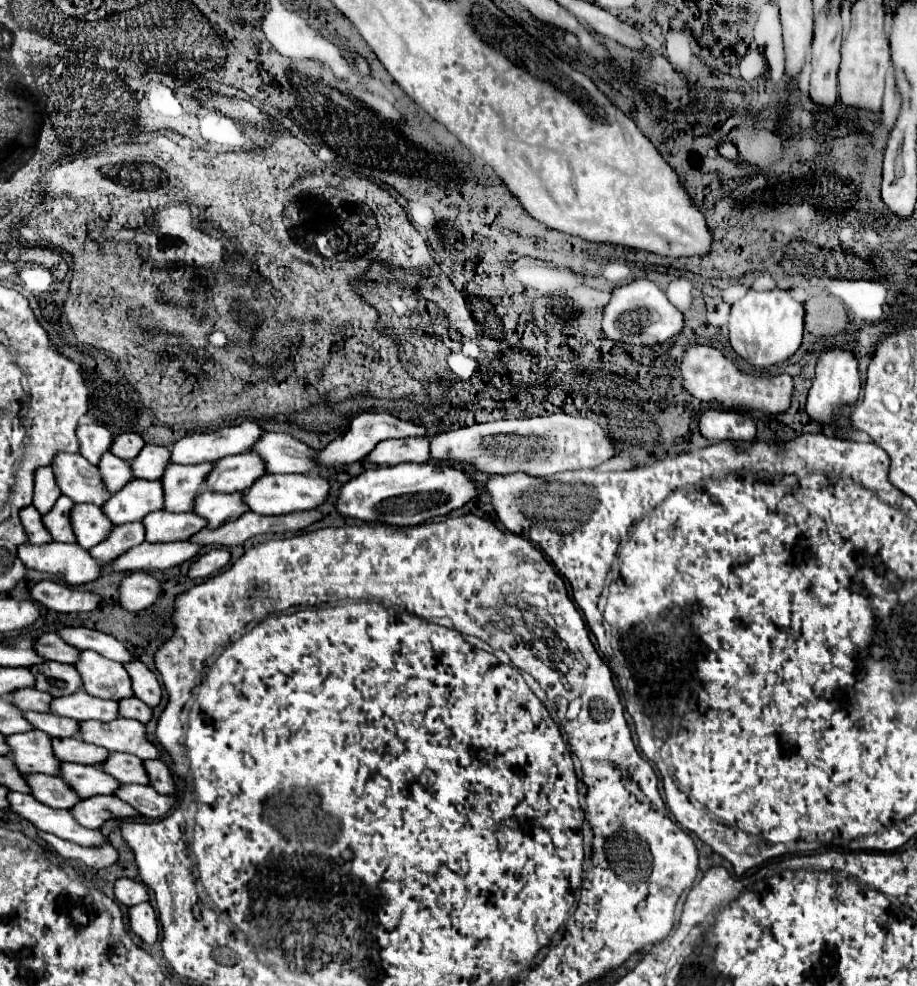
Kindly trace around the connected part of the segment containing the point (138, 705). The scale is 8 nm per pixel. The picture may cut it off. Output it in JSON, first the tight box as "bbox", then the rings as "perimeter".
{"bbox":[120,698,152,724],"perimeter":[[[126,698],[126,700],[120,700],[120,716],[124,718],[134,718],[142,724],[150,722],[152,718],[152,708],[148,708],[142,700],[138,698]]]}

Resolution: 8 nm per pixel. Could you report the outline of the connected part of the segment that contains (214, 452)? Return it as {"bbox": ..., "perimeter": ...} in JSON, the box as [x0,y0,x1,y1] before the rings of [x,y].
{"bbox":[170,422,264,464],"perimeter":[[[242,422],[240,426],[222,428],[210,434],[192,434],[172,444],[170,460],[174,464],[216,462],[224,456],[250,452],[264,430],[256,422]]]}

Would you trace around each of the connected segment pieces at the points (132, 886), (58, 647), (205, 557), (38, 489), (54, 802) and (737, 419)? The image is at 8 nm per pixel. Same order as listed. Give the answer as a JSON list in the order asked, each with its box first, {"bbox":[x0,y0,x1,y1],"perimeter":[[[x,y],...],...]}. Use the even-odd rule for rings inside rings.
[{"bbox":[114,878,148,906],"perimeter":[[[130,878],[116,880],[114,892],[116,892],[116,900],[120,904],[126,904],[126,906],[148,902],[148,888],[136,880],[130,880]]]},{"bbox":[34,632,78,664],"perimeter":[[[48,632],[48,634],[42,634],[36,644],[34,644],[34,650],[44,656],[46,660],[54,660],[54,662],[62,662],[62,664],[74,664],[78,662],[78,648],[70,648],[70,644],[66,644],[58,634],[54,632]]]},{"bbox":[188,548,230,580],"perimeter":[[[212,548],[212,550],[204,552],[196,560],[196,564],[190,568],[188,576],[194,578],[194,580],[198,580],[198,578],[210,578],[218,570],[222,570],[228,562],[230,562],[230,552],[226,548]]]},{"bbox":[34,468,62,514],"perimeter":[[[38,468],[36,476],[34,476],[34,506],[40,514],[50,512],[50,508],[54,506],[54,502],[62,496],[56,480],[54,480],[54,472],[52,468]]]},{"bbox":[26,774,80,810],"perimeter":[[[30,774],[26,776],[32,794],[36,800],[50,808],[64,808],[70,810],[72,804],[78,804],[80,796],[62,780],[60,776],[46,776],[46,774]]]},{"bbox":[700,408,756,442],"perimeter":[[[708,408],[700,416],[700,432],[710,442],[752,442],[756,424],[748,412]]]}]

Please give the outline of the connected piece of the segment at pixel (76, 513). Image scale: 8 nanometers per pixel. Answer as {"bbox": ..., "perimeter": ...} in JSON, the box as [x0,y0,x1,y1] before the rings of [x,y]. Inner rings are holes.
{"bbox":[72,504,110,550],"perimeter":[[[76,504],[72,510],[72,528],[76,534],[76,540],[82,548],[90,550],[94,544],[100,544],[110,534],[110,520],[106,520],[106,514],[94,506],[94,504]]]}

